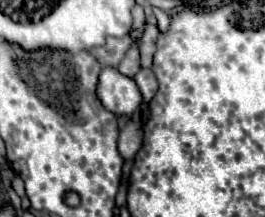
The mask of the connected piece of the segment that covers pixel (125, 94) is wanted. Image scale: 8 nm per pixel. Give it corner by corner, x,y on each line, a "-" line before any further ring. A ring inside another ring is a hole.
105,66
101,70
97,94
103,106
117,116
131,116
143,100
135,80
111,66

